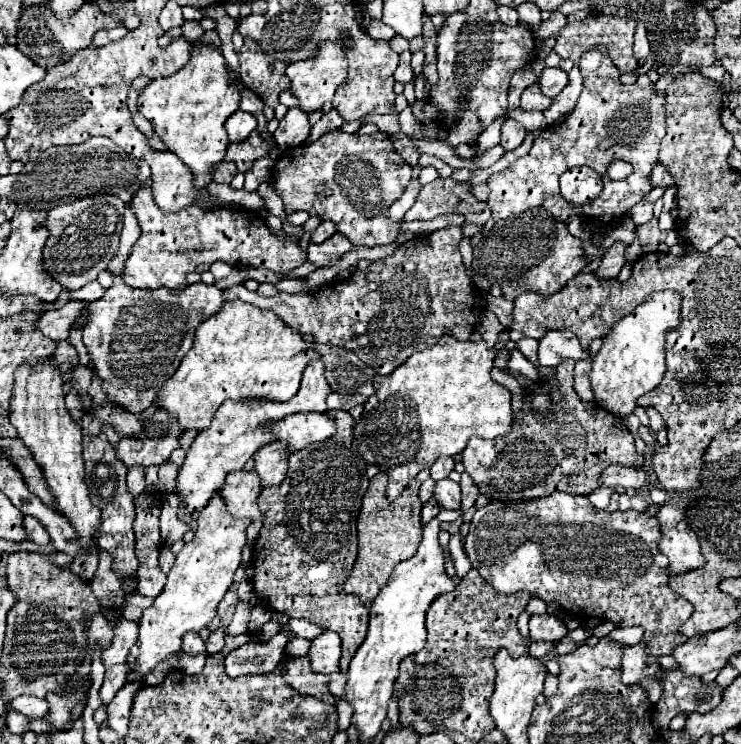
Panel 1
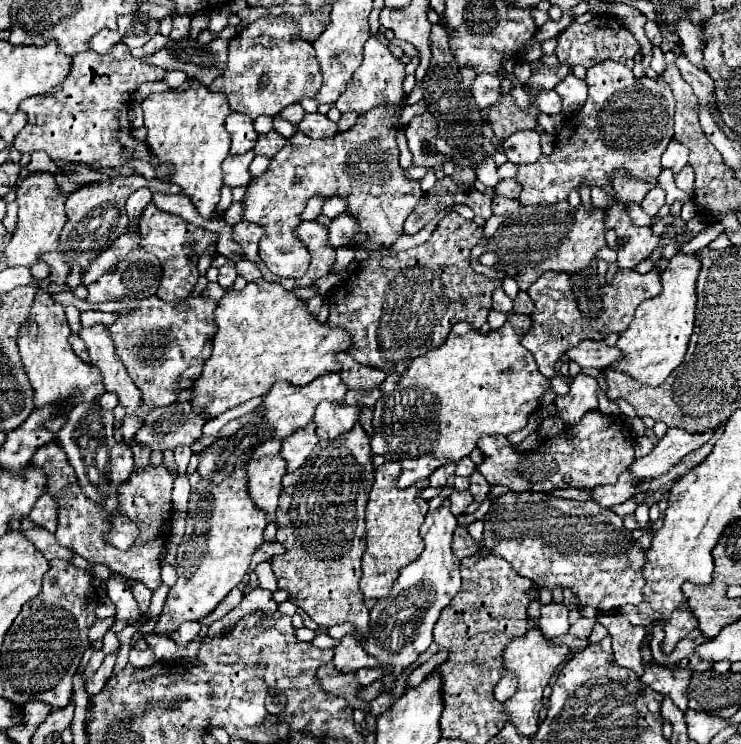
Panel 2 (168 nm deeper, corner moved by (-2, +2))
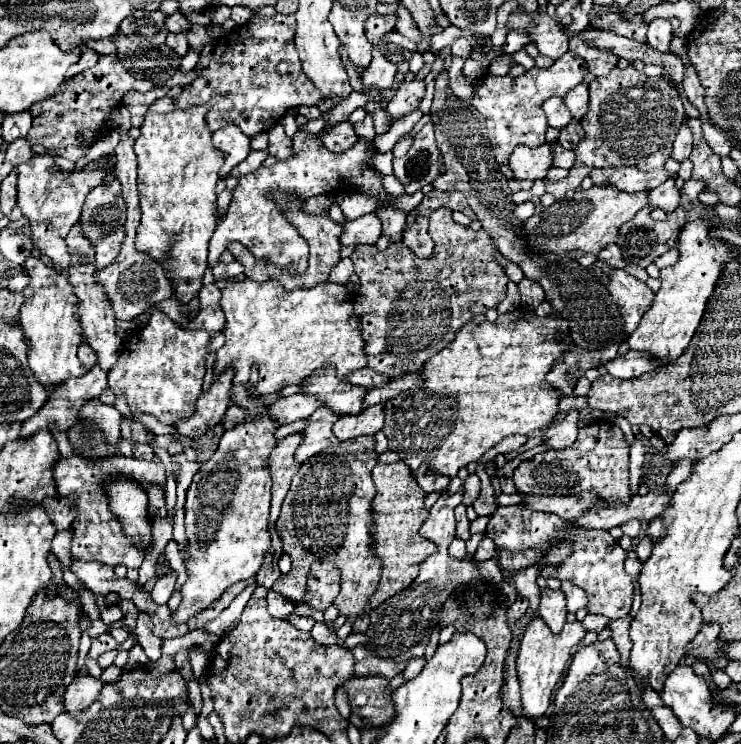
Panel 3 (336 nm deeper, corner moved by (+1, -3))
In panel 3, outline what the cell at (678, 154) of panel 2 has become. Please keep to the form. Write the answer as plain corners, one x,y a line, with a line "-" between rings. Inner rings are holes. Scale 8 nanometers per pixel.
683,124
679,134
677,134
677,138
675,138
675,146
673,146
673,154
671,156
675,160
683,162
683,160
689,158
689,154
691,154
691,130
689,130
687,124

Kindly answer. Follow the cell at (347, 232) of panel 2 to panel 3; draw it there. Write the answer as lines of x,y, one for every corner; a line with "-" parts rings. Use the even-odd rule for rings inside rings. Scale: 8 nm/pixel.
365,214
357,220
349,220
343,226
341,244
343,246
359,246
359,244
375,244
381,236
381,220
377,214

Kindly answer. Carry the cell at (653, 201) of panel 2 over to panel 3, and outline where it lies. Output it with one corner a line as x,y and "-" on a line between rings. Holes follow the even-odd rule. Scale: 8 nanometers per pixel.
669,178
661,186
649,192
649,204
659,206
665,212
673,212
681,204
681,190
675,186
675,180

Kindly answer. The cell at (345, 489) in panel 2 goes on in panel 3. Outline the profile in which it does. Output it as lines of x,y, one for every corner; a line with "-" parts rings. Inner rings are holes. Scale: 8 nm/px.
359,436
357,440
347,440
341,442
339,446
327,448
325,452
311,456
301,470
293,476
291,490
287,498
283,500
281,516
277,520
277,534
283,540
283,550
289,554
293,566
291,572
281,576
275,584
273,590
281,596
285,596
291,602
301,602
307,590
307,574
309,566
313,566
317,560
333,562
339,566
341,572
341,592
335,598
335,606
339,608
341,614
347,618
359,618
363,616
365,604
369,602
369,596
377,590
379,578
381,578
381,562
373,556
373,512
371,512
371,502
377,494
377,488
371,478
371,470
377,464
377,452
375,452
375,438
373,436

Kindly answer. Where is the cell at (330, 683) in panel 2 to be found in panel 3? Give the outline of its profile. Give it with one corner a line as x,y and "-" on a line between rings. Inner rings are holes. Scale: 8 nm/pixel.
353,678
341,688
349,692
349,704
353,714
361,716
365,722
369,720
371,726
389,724
389,720
393,720
393,698
389,692
389,678

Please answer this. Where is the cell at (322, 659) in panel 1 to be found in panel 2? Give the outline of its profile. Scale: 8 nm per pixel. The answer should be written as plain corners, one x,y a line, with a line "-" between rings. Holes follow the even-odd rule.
346,635
334,647
332,665
336,667
336,671
350,673
350,671
356,671
360,667
376,667
376,659
372,659
370,655
366,655
364,649
362,649
362,645
352,635

